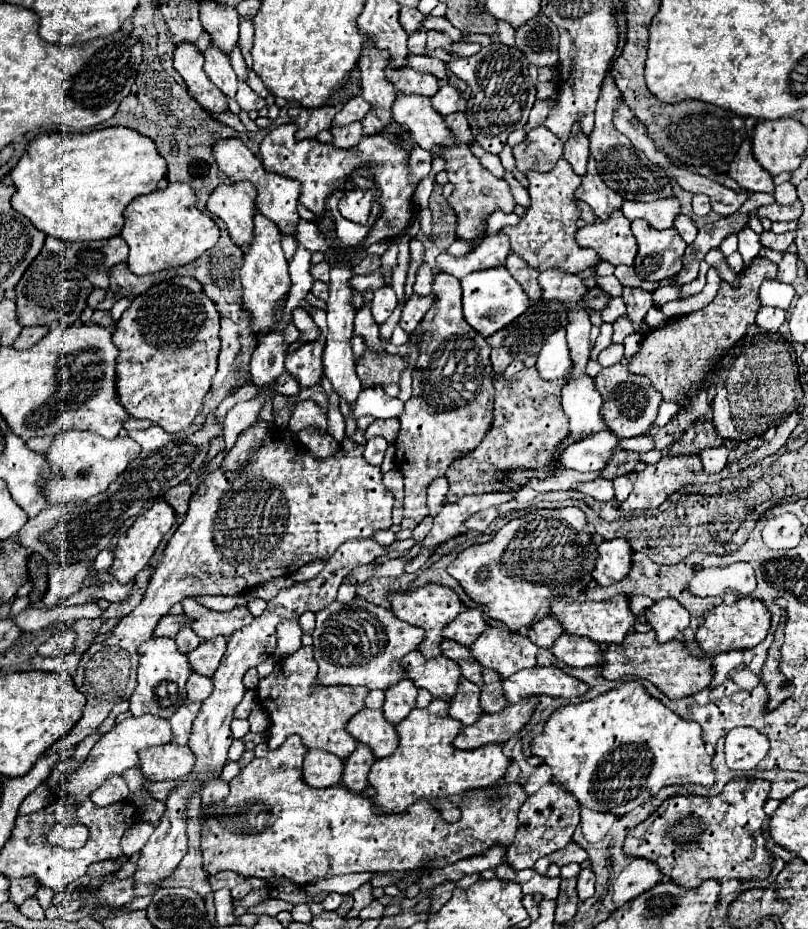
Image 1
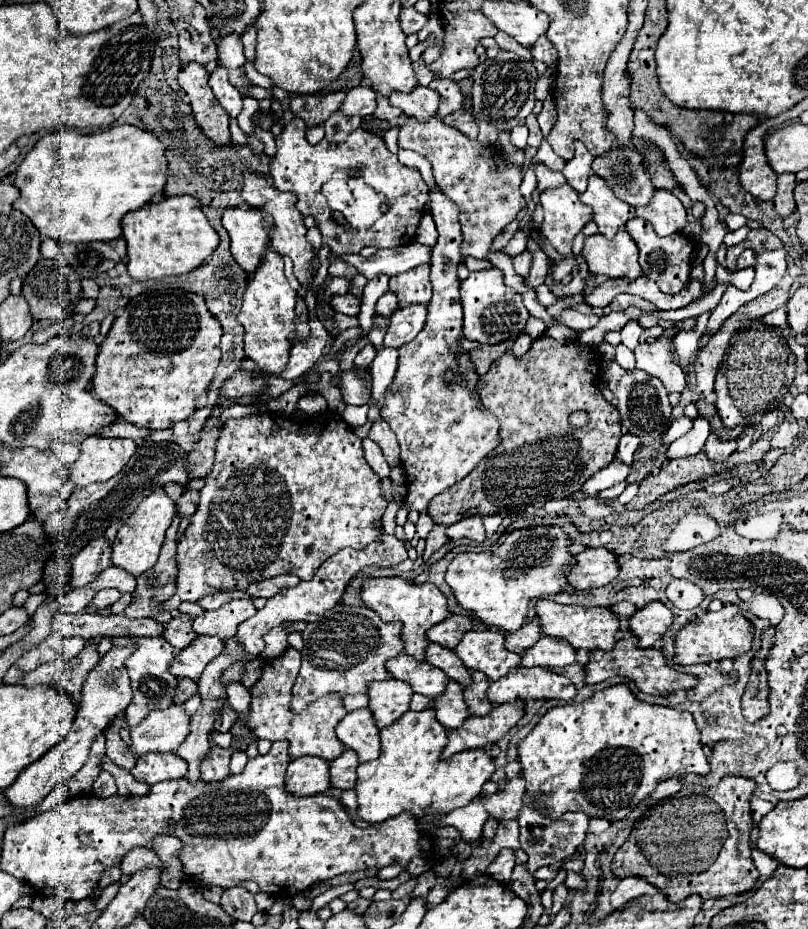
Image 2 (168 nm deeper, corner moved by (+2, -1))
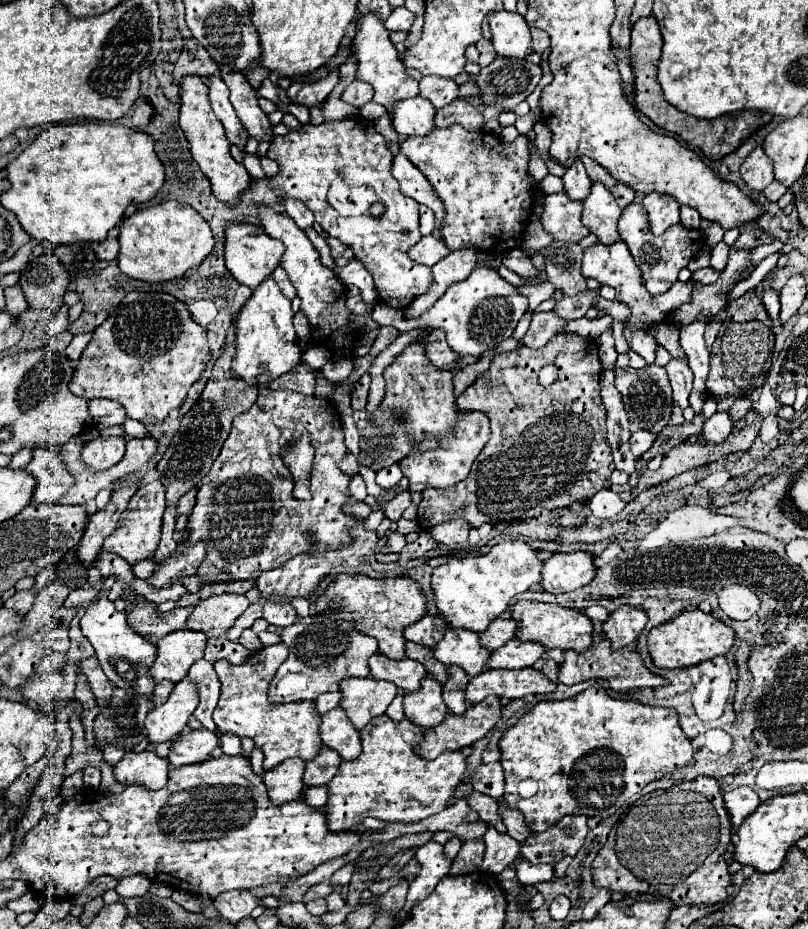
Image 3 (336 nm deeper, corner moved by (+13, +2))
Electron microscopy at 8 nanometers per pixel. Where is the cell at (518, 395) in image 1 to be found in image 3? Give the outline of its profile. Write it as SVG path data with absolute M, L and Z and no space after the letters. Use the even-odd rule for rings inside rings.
M558 333L554 335L546 347L542 349L528 349L528 347L520 347L520 349L514 349L514 351L508 351L508 353L500 353L492 359L490 363L490 371L484 373L482 377L476 379L476 383L472 383L456 401L456 407L458 407L458 413L464 413L464 411L480 411L484 415L488 415L490 419L490 429L492 429L492 435L490 435L490 441L486 443L486 447L482 449L482 453L476 457L474 465L472 465L472 471L470 475L452 485L452 487L446 487L446 489L426 489L422 491L422 501L418 505L418 523L422 529L432 529L434 525L438 523L444 523L444 521L452 521L452 519L466 519L470 527L480 527L484 523L500 523L500 521L530 521L534 517L538 517L542 511L554 511L554 509L566 509L570 507L572 503L586 503L588 499L592 499L600 489L608 489L610 487L610 475L612 471L616 469L614 467L614 461L612 461L612 449L606 441L606 407L600 399L600 373L602 373L602 363L598 359L598 345L596 341L592 339L586 339L586 337L580 337L576 333ZM546 363L554 363L558 367L558 379L550 385L550 387L540 387L538 383L538 371L546 365Z

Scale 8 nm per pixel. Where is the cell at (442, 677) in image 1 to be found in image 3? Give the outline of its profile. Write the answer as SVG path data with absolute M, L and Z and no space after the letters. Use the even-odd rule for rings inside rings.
M376 653L368 659L368 667L372 679L390 681L404 691L416 691L420 687L420 679L426 677L426 669L418 661L412 661L408 657L394 661Z

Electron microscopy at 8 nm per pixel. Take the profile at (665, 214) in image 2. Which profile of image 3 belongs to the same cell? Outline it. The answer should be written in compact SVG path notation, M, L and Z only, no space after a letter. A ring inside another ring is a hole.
M650 193L644 197L642 205L650 217L650 229L654 235L662 235L670 225L680 223L680 203L672 195Z

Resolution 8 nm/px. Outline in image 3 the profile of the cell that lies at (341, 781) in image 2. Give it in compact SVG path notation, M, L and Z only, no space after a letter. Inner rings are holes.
M322 747L320 753L306 763L306 771L302 779L306 785L326 785L336 775L340 763L342 759L336 751Z

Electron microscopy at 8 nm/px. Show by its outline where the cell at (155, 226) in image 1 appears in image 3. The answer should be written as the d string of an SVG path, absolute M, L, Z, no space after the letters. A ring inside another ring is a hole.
M164 201L138 209L120 225L120 255L118 267L124 275L148 283L164 283L178 277L192 267L198 267L214 249L214 235L208 223L190 207L178 201Z

